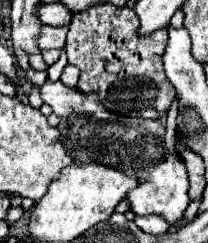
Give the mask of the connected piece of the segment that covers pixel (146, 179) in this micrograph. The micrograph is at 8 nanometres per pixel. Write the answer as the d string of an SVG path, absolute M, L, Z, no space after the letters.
M46 81L40 95L42 101L48 103L62 119L58 125L62 133L60 139L74 161L102 161L138 179L138 187L130 191L128 197L136 215L160 215L170 227L184 219L186 207L190 203L188 175L184 163L166 149L166 129L160 121L118 117L106 111L96 95L84 95L72 87L66 87L62 81Z

